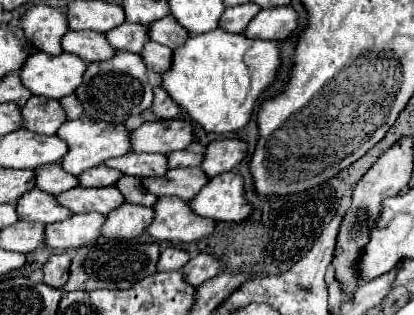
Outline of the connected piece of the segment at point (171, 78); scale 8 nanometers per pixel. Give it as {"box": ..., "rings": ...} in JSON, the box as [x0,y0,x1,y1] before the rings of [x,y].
{"box":[161,28,279,134],"rings":[[[215,28],[205,34],[189,36],[187,42],[183,46],[179,46],[179,50],[173,52],[171,68],[161,74],[161,88],[205,132],[225,134],[225,132],[241,130],[249,122],[255,100],[273,82],[277,66],[279,66],[279,46],[275,42],[249,40],[243,34],[231,34],[231,32],[223,32],[223,30]]]}

